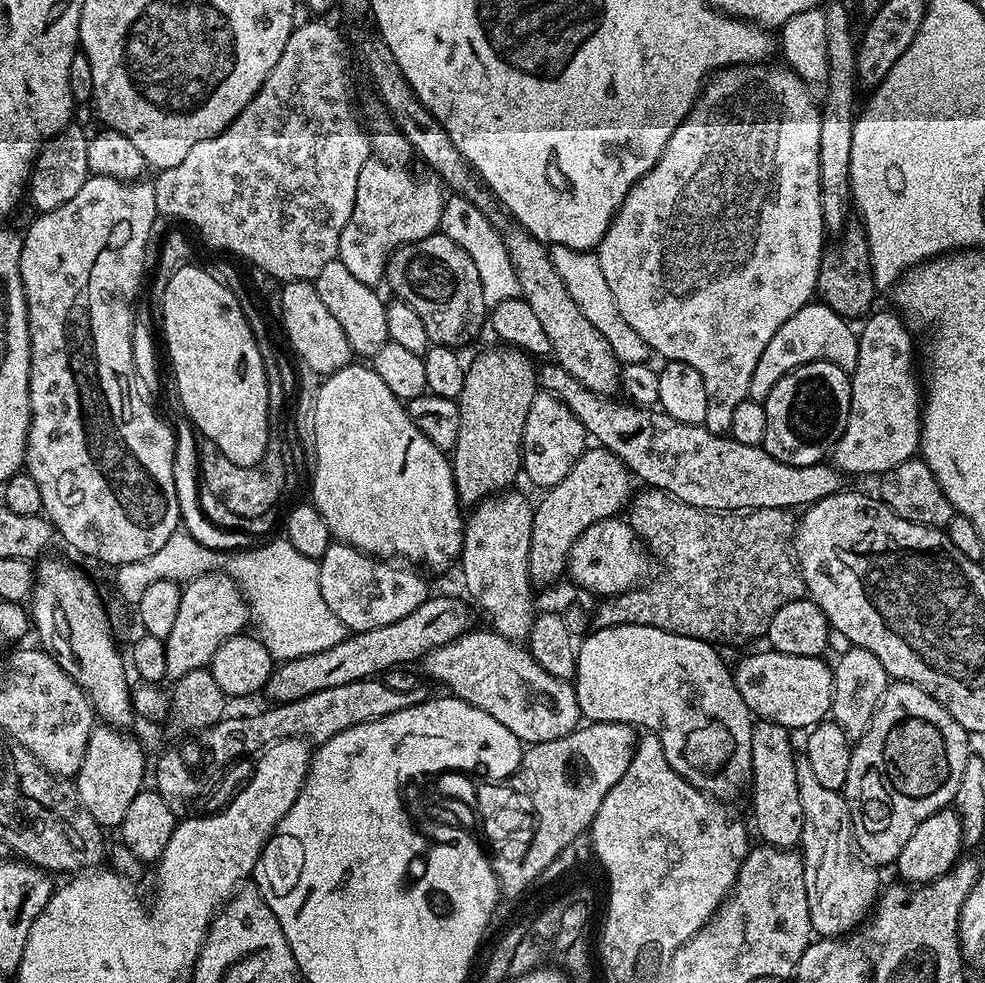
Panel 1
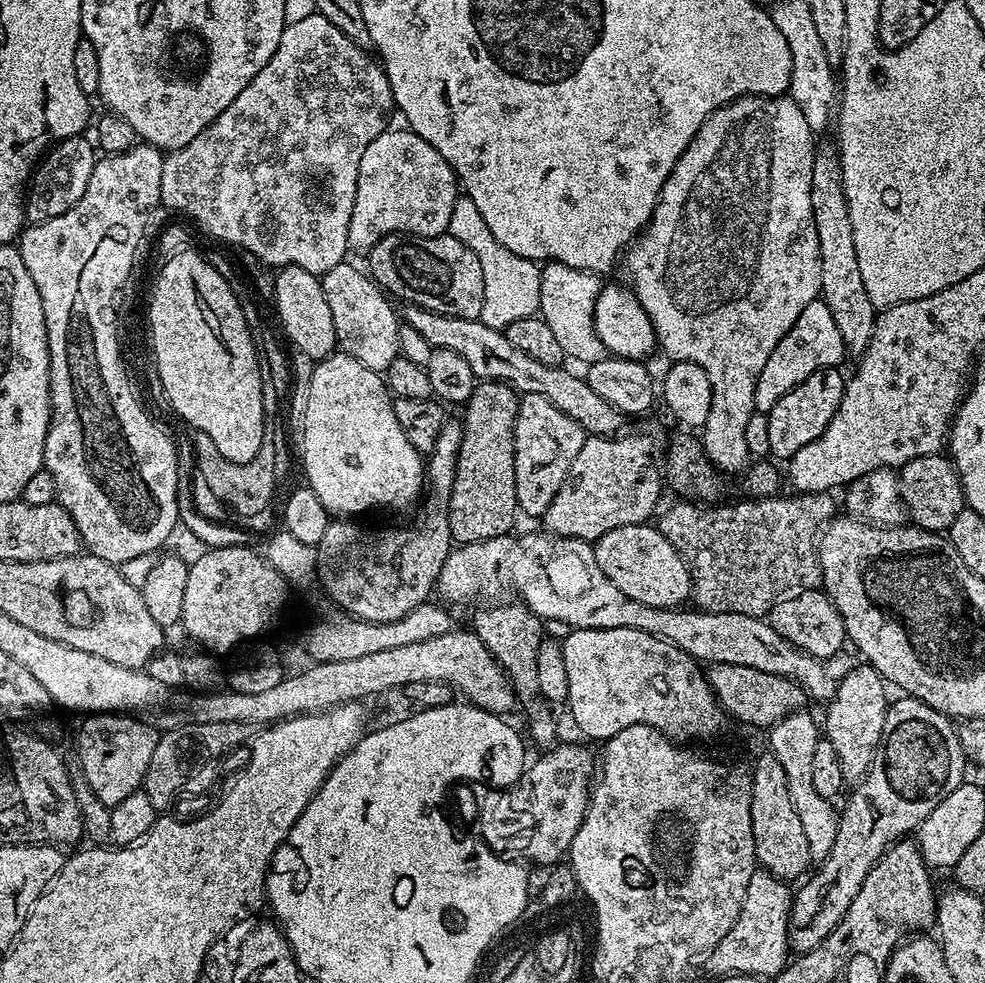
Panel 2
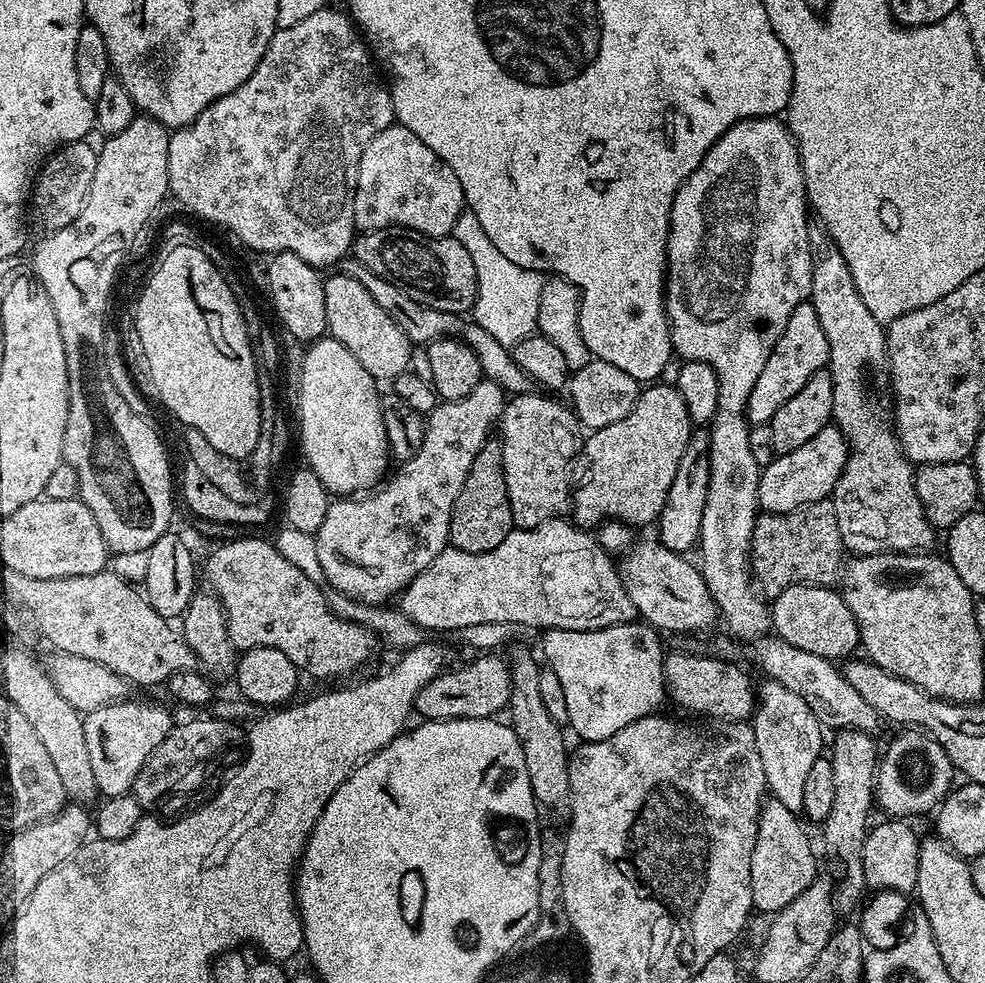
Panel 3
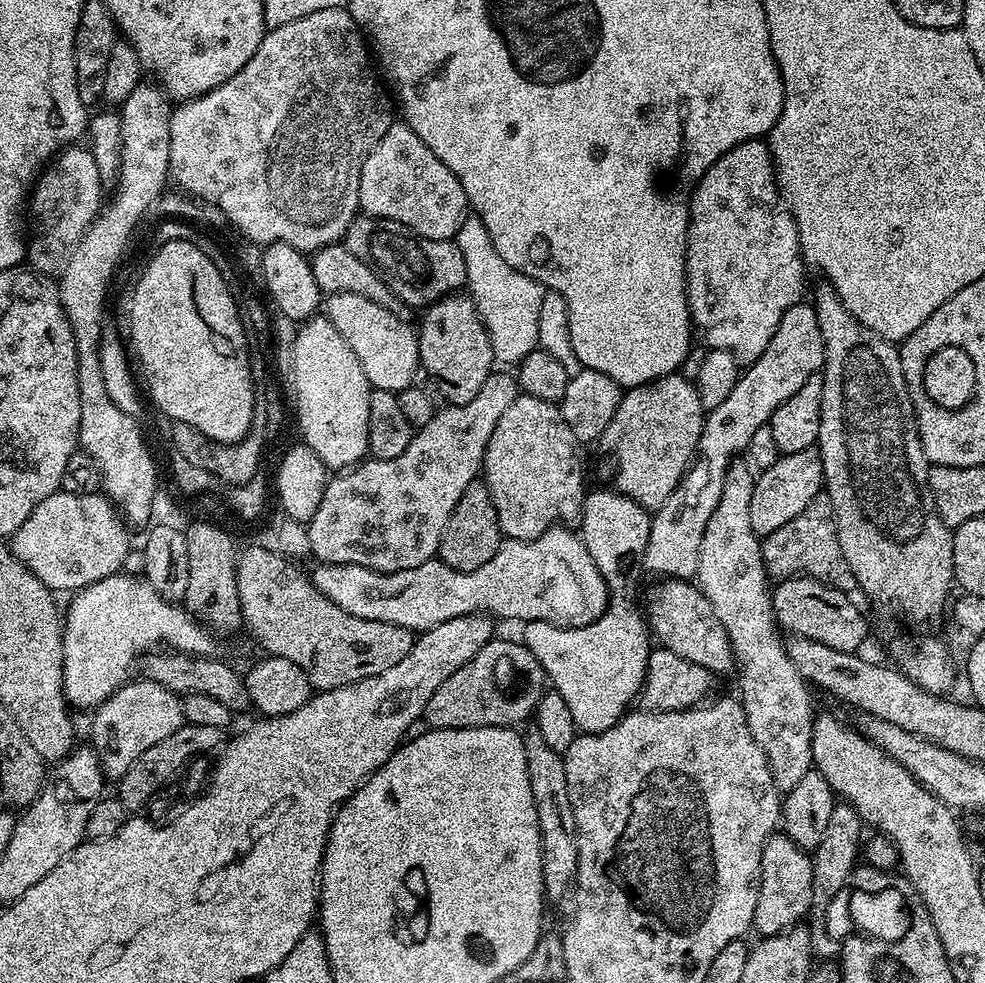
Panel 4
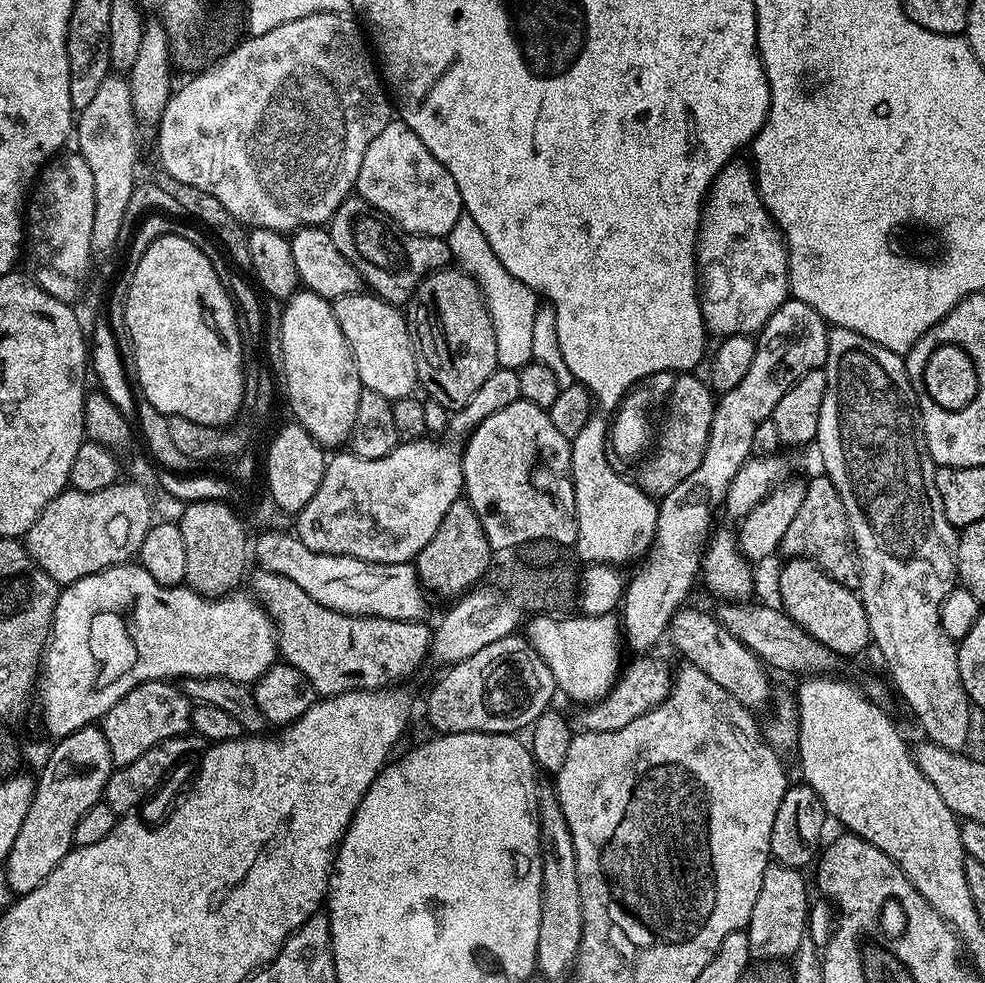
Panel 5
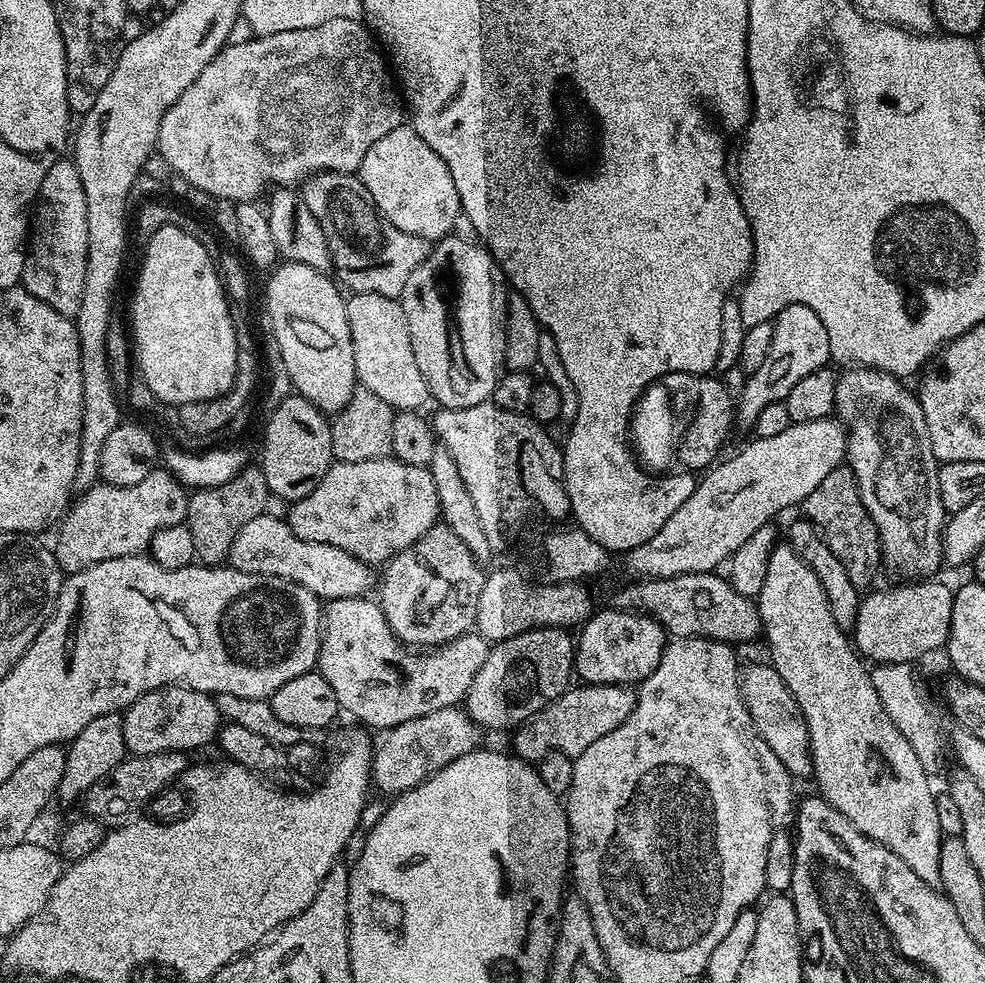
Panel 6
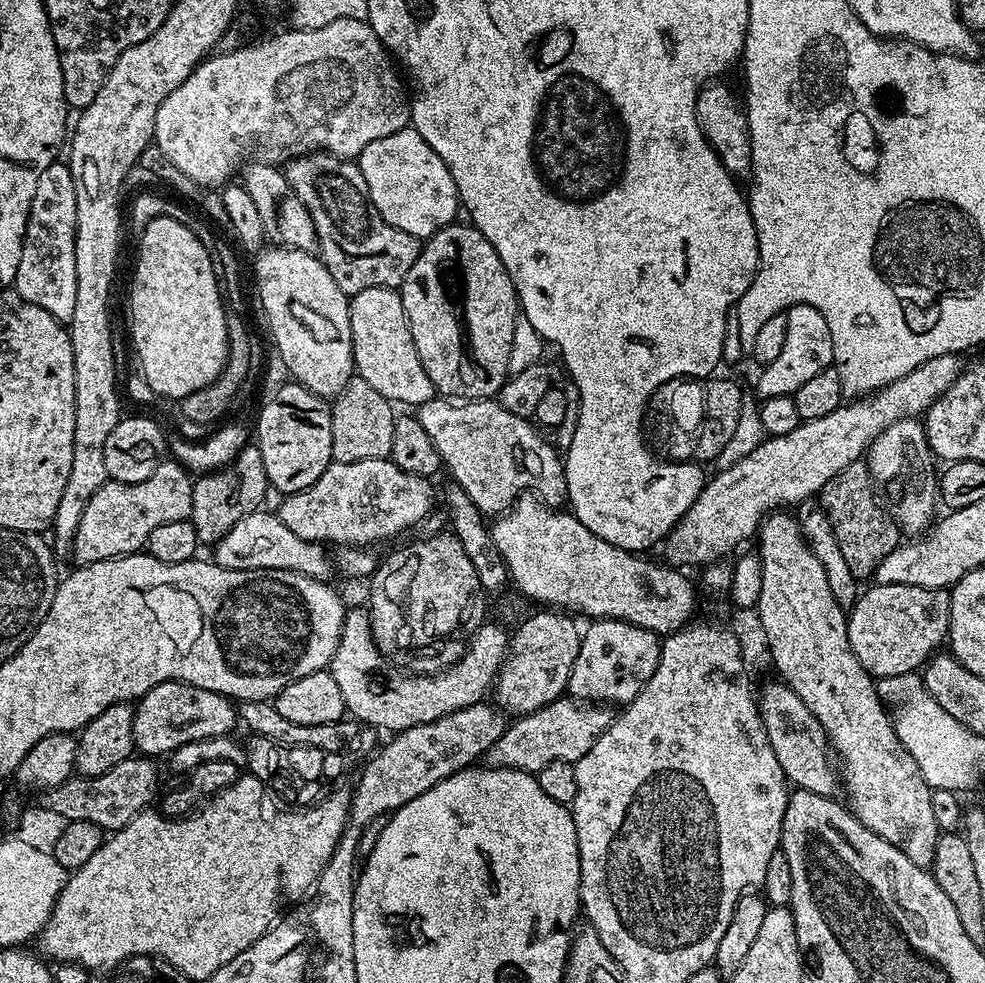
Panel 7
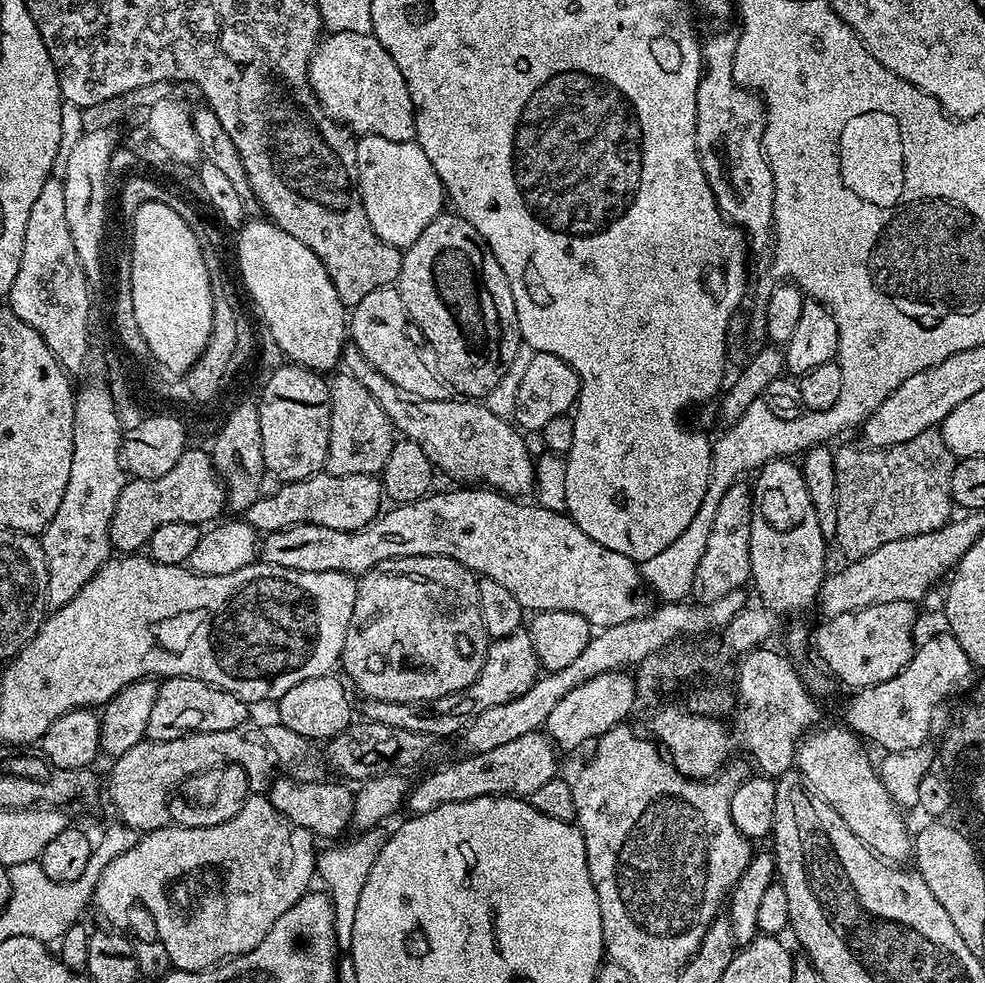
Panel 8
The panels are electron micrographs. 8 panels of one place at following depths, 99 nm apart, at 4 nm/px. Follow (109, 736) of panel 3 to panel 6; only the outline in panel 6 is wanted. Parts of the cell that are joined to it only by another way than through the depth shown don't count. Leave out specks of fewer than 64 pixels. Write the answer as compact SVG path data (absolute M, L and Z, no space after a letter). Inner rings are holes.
M165 686L142 694L131 706L123 709L125 749L133 756L159 752L186 752L212 744L222 717L216 701L209 693L195 692L189 688Z

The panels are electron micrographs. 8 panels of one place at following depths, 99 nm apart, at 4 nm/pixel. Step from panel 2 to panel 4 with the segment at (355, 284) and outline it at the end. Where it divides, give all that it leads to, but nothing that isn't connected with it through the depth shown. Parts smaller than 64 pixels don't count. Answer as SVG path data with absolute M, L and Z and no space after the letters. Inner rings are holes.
M329 292L322 300L323 315L346 338L346 346L354 350L368 383L373 388L381 388L387 392L400 392L404 388L413 387L412 380L421 371L420 338L415 327L411 328L408 320L395 316L386 306L378 306L378 302L370 302L370 298L362 298L362 294L349 292Z

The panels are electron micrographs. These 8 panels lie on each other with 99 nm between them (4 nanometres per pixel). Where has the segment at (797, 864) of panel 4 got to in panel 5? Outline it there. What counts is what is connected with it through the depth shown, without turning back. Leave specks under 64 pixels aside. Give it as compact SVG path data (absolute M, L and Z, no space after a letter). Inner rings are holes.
M769 866L762 878L762 890L758 890L758 902L754 902L754 910L748 919L748 941L753 957L786 956L792 958L799 948L799 943L805 940L804 927L808 924L808 888L799 871L783 866Z

